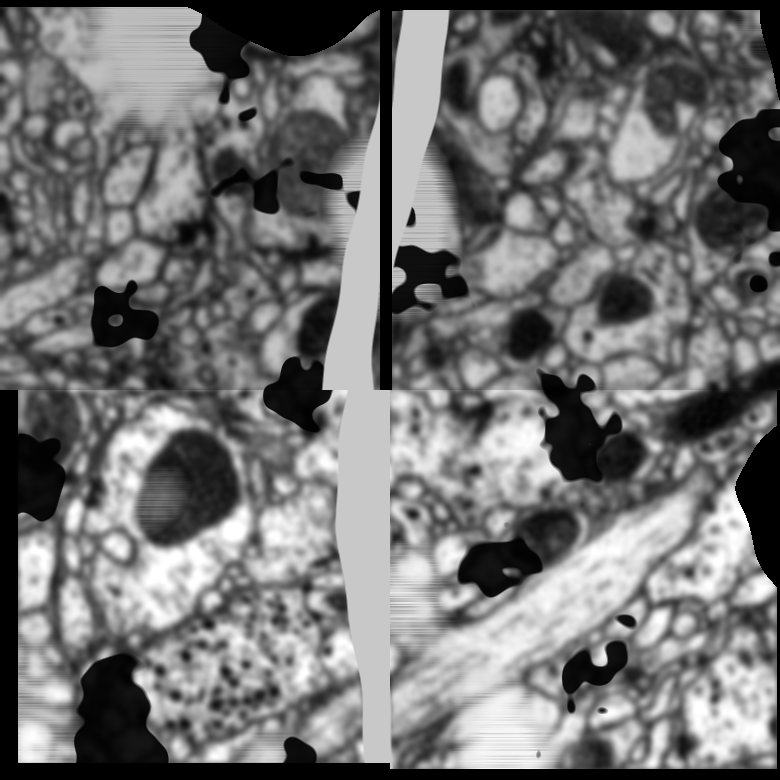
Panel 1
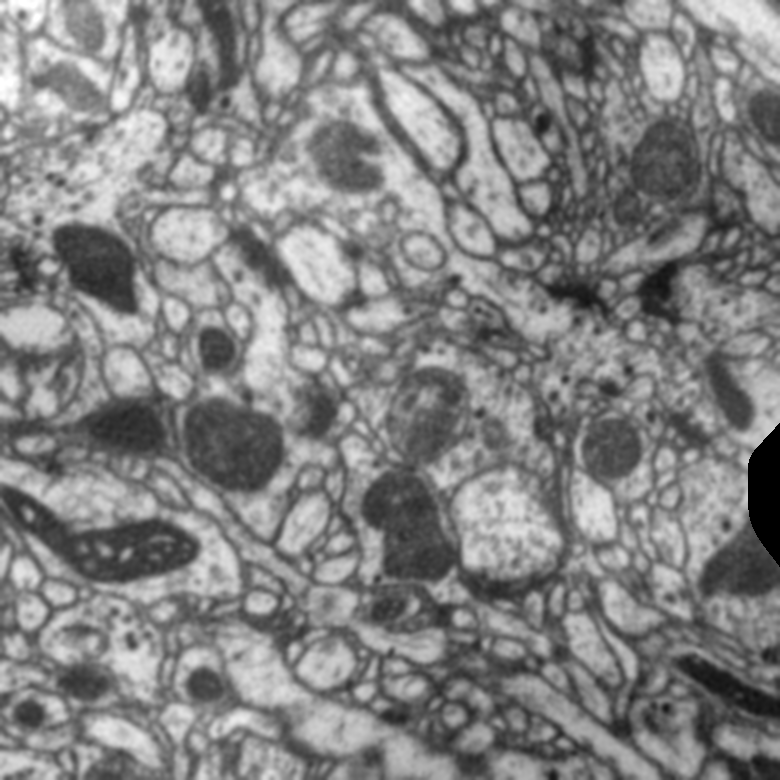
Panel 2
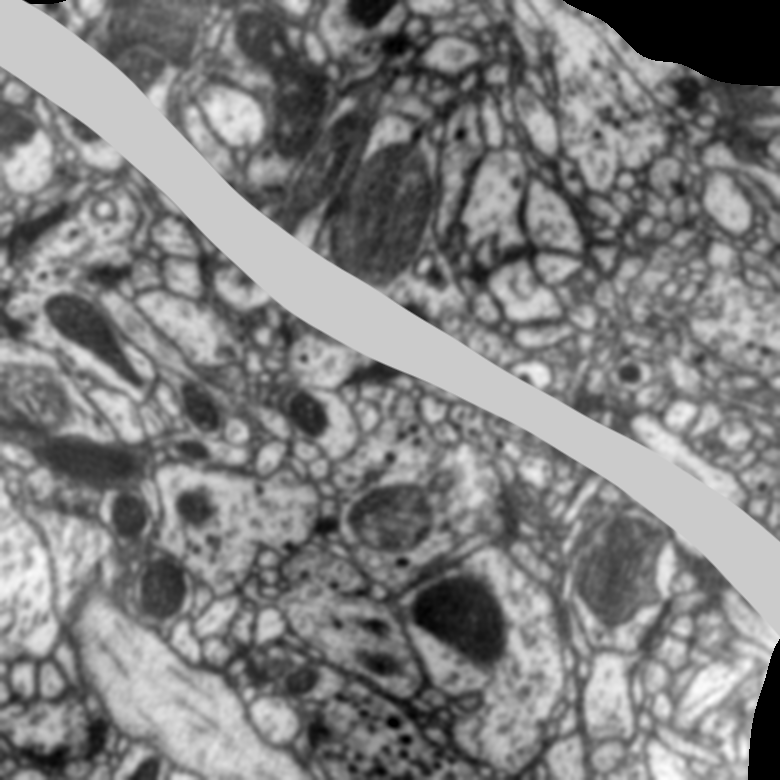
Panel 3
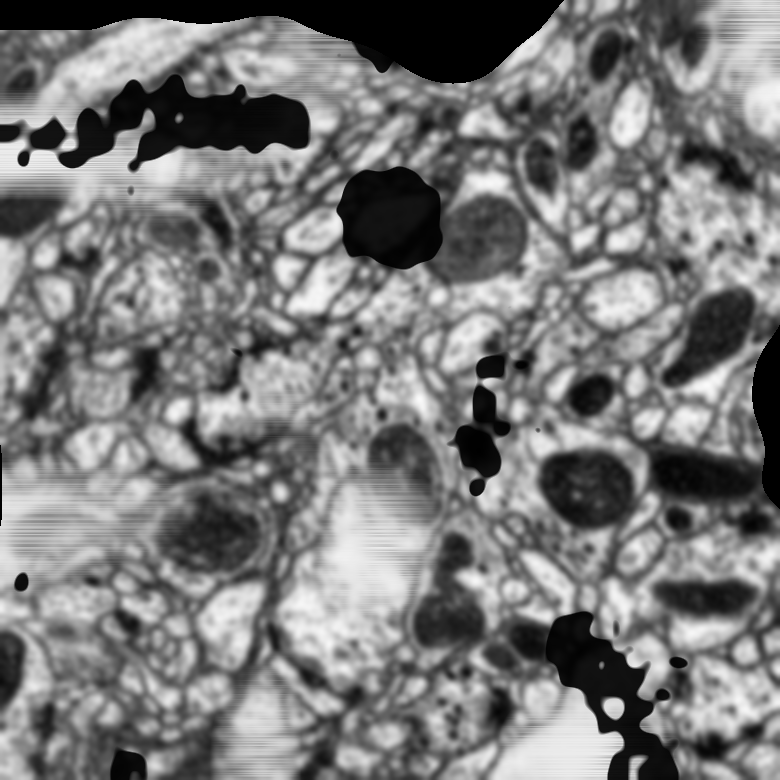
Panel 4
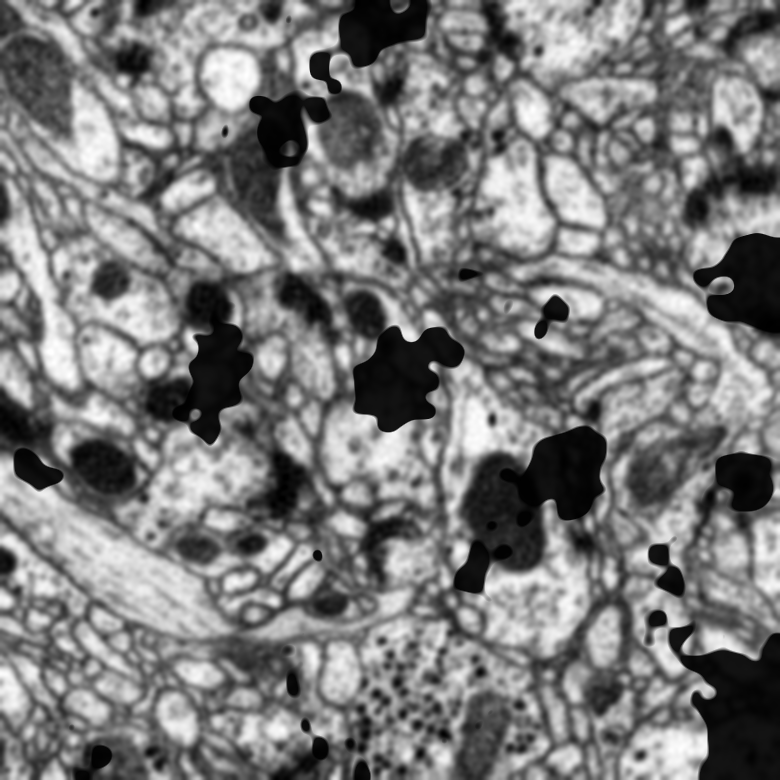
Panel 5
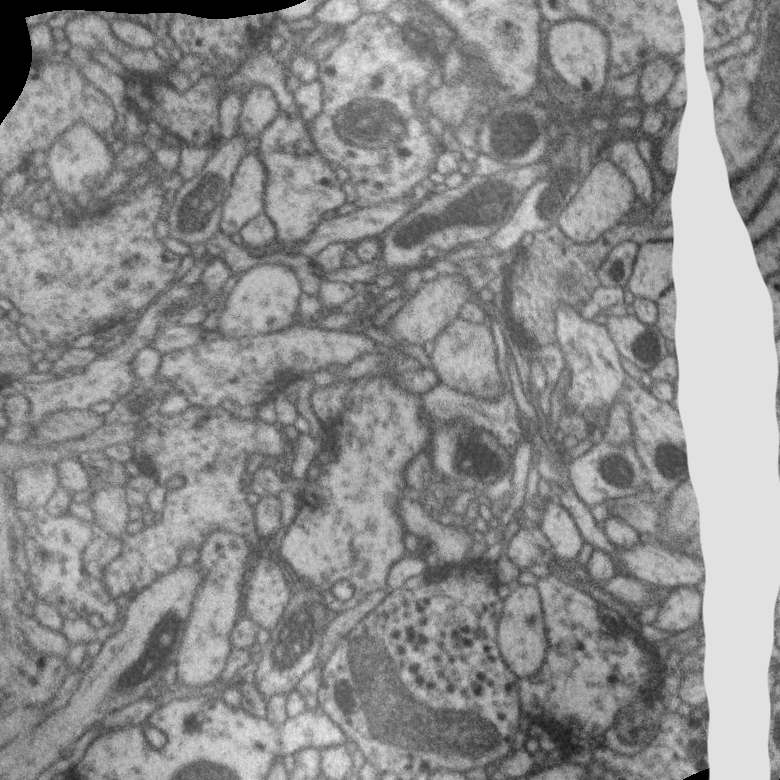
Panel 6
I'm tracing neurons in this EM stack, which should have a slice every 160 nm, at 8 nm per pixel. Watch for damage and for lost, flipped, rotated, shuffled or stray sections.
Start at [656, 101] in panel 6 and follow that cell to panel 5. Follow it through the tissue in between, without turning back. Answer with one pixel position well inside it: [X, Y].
[153, 103]

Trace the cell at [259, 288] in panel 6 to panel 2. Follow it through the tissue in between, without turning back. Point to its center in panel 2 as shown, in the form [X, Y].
[484, 180]

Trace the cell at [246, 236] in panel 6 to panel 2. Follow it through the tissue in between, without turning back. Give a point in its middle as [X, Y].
[539, 200]

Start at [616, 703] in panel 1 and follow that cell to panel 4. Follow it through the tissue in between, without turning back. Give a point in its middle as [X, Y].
[766, 763]

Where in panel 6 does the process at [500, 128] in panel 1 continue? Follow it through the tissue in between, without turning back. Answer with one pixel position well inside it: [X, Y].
[576, 51]

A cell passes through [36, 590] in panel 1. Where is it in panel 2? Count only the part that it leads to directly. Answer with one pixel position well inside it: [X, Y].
[592, 506]

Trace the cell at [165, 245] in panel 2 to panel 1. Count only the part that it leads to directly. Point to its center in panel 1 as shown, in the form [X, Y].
[500, 270]

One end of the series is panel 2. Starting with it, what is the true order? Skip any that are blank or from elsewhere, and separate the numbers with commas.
2, 4, 3, 1, 5, 6

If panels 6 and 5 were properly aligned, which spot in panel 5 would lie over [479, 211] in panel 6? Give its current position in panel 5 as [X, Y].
[361, 254]

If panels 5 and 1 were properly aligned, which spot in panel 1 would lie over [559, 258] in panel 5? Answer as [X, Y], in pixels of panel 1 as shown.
[123, 258]

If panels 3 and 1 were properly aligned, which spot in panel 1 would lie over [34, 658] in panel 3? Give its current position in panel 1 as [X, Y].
[670, 588]

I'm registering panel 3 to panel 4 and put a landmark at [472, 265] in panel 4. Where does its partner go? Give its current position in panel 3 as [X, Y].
[374, 260]

